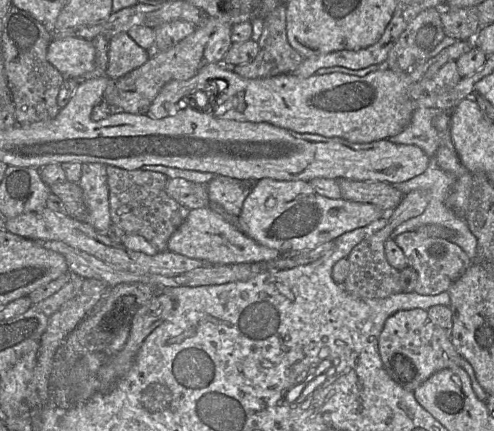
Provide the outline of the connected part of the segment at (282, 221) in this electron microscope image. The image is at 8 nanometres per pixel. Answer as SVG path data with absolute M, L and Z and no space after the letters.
M263 178L254 183L244 201L237 226L257 243L288 253L313 249L380 218L389 220L390 212L370 203L322 196L307 181Z

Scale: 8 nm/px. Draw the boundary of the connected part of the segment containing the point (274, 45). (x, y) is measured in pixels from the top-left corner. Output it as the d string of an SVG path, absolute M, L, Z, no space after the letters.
M280 4L265 17L257 57L249 64L231 67L236 74L260 79L291 74L299 67L304 57L288 42L286 12L286 4Z

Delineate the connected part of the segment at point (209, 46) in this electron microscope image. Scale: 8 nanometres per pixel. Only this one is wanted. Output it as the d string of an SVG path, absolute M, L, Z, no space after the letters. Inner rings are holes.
M208 17L193 34L169 50L150 58L144 65L116 80L115 111L145 115L161 89L173 80L185 81L196 76L206 65L224 64L224 58L233 42L232 25L217 18Z

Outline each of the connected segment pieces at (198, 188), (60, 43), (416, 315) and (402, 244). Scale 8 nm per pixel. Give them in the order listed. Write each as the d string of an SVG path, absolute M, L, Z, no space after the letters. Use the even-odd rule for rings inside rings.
M168 178L166 193L189 210L211 206L207 186L182 178Z
M52 38L47 60L66 79L81 78L94 69L95 47L91 40L84 38Z
M419 308L401 310L388 317L378 338L378 353L388 375L411 392L440 370L462 367L464 359L455 350L450 333L432 323L427 311Z
M419 230L401 233L393 239L403 251L408 265L417 272L414 292L420 295L447 292L451 284L472 264L461 247L448 239L431 237Z

